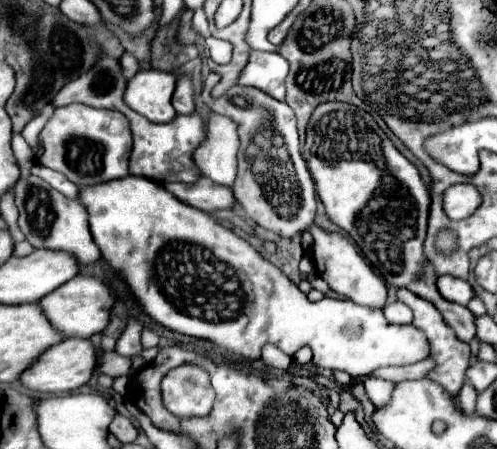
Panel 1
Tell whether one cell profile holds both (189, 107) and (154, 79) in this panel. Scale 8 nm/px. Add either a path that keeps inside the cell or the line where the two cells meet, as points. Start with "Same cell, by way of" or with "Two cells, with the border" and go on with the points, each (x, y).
Two cells, with the border (176, 114), (172, 105), (172, 97), (175, 93), (176, 81), (178, 80), (178, 77)

